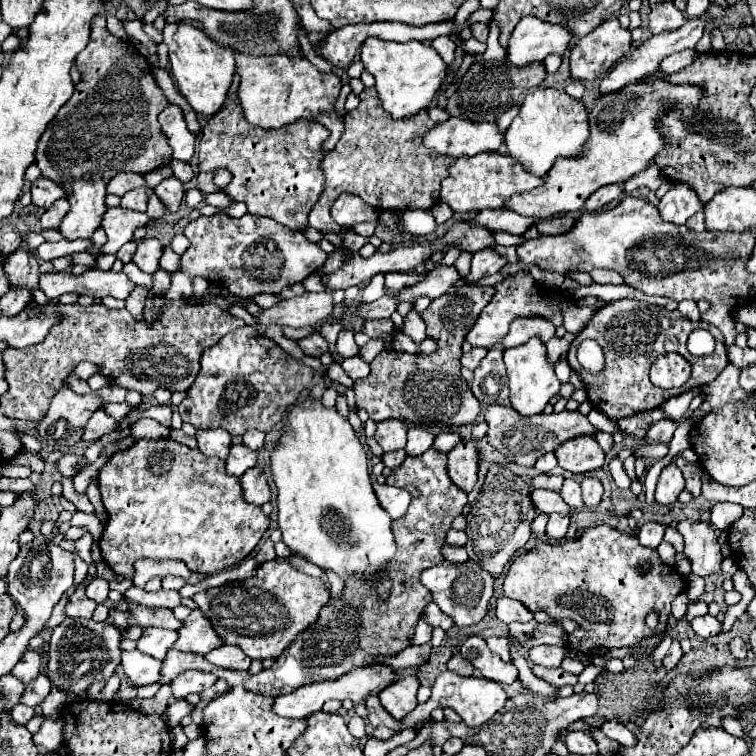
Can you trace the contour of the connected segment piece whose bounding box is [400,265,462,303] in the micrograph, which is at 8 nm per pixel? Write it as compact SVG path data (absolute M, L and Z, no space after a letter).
M440 265L440 267L432 269L432 271L428 271L424 281L420 281L420 283L416 283L416 285L412 285L412 287L404 287L404 289L400 291L400 299L402 299L402 301L408 301L408 303L414 303L414 301L416 301L420 295L424 295L424 293L426 293L428 297L436 299L436 297L444 295L444 293L446 293L452 285L456 285L460 279L462 279L462 277L460 277L460 273L456 271L454 265Z

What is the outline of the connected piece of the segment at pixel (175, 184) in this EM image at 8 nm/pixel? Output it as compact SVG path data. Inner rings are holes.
M170 177L154 187L154 195L170 213L174 213L180 209L180 203L184 199L184 185L176 177Z

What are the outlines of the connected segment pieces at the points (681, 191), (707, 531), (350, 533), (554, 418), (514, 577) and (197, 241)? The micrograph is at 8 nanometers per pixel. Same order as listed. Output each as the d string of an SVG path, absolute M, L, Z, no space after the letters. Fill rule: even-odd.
M672 185L672 189L662 197L658 203L662 219L674 225L684 225L686 219L690 219L694 213L702 209L702 201L688 185Z
M680 521L676 529L684 537L684 553L692 563L692 573L698 577L708 577L720 571L720 563L724 561L720 553L720 545L710 523L702 521Z
M310 397L290 407L288 421L274 443L270 461L272 477L278 487L278 525L282 531L282 541L292 551L308 557L308 561L318 567L332 569L342 579L350 575L370 579L394 557L396 543L390 531L392 517L380 507L374 495L368 457L362 443L358 441L348 419L344 419L336 407L324 407L320 401Z
M490 403L486 405L484 411L484 421L488 423L488 443L498 449L498 451L508 451L510 461L526 467L534 467L536 459L548 451L554 451L560 443L574 439L578 435L594 435L596 429L588 423L586 415L582 413L572 413L572 411L562 411L562 413L552 413L552 415L534 415L530 419L522 419L522 415L516 415L516 411L510 411L510 407L504 407L500 403Z
M596 525L586 529L576 541L566 541L552 545L548 541L540 541L534 549L514 559L508 575L504 577L504 595L520 601L528 611L544 611L552 619L572 619L578 623L578 629L570 635L570 649L574 651L596 651L598 647L614 649L614 647L632 647L644 637L660 635L670 617L670 603L676 595L686 589L686 579L678 575L670 565L662 563L656 549L642 547L638 537L626 531L618 531L610 525ZM650 561L652 571L648 575L638 573L638 563ZM606 601L606 609L601 607ZM658 613L658 627L646 627L646 615Z
M224 213L212 217L198 217L188 223L184 235L190 241L188 251L182 255L182 269L172 273L172 285L164 293L166 299L176 301L180 293L190 293L192 277L204 277L220 283L236 297L254 297L258 293L280 293L284 287L304 281L316 273L326 261L326 253L304 237L300 231L292 231L274 223L270 217L258 217L246 213L240 219Z

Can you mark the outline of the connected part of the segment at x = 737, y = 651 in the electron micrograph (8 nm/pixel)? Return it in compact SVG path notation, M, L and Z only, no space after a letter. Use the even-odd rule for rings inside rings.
M734 637L734 639L730 641L730 653L732 653L736 659L744 659L746 653L748 653L748 645L746 645L746 641L740 639L740 637Z

